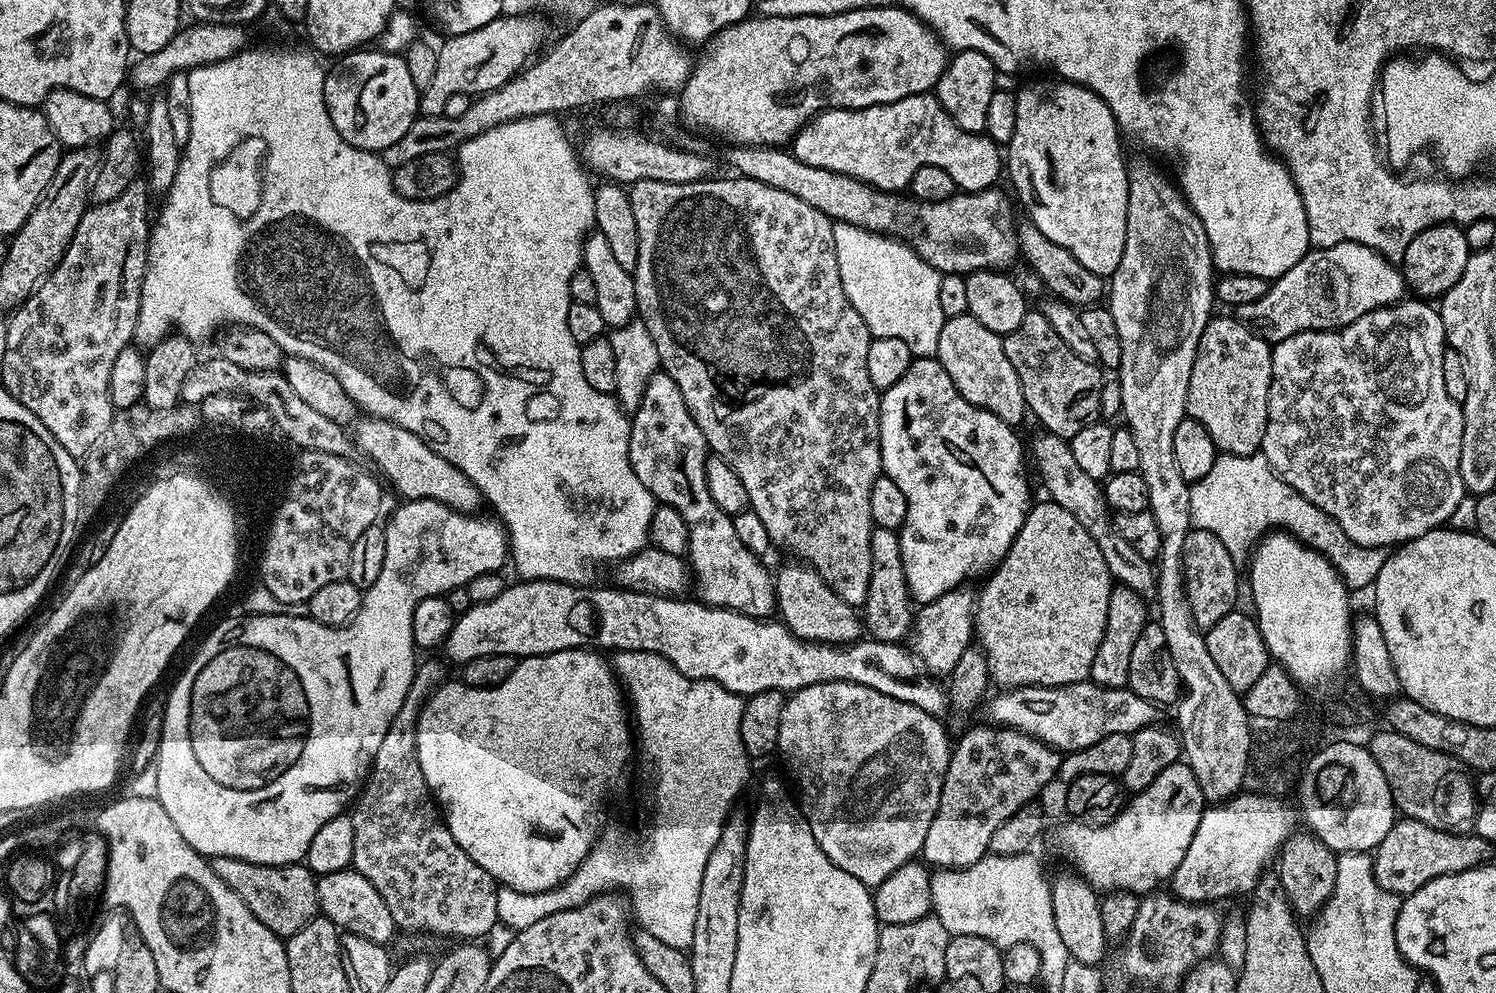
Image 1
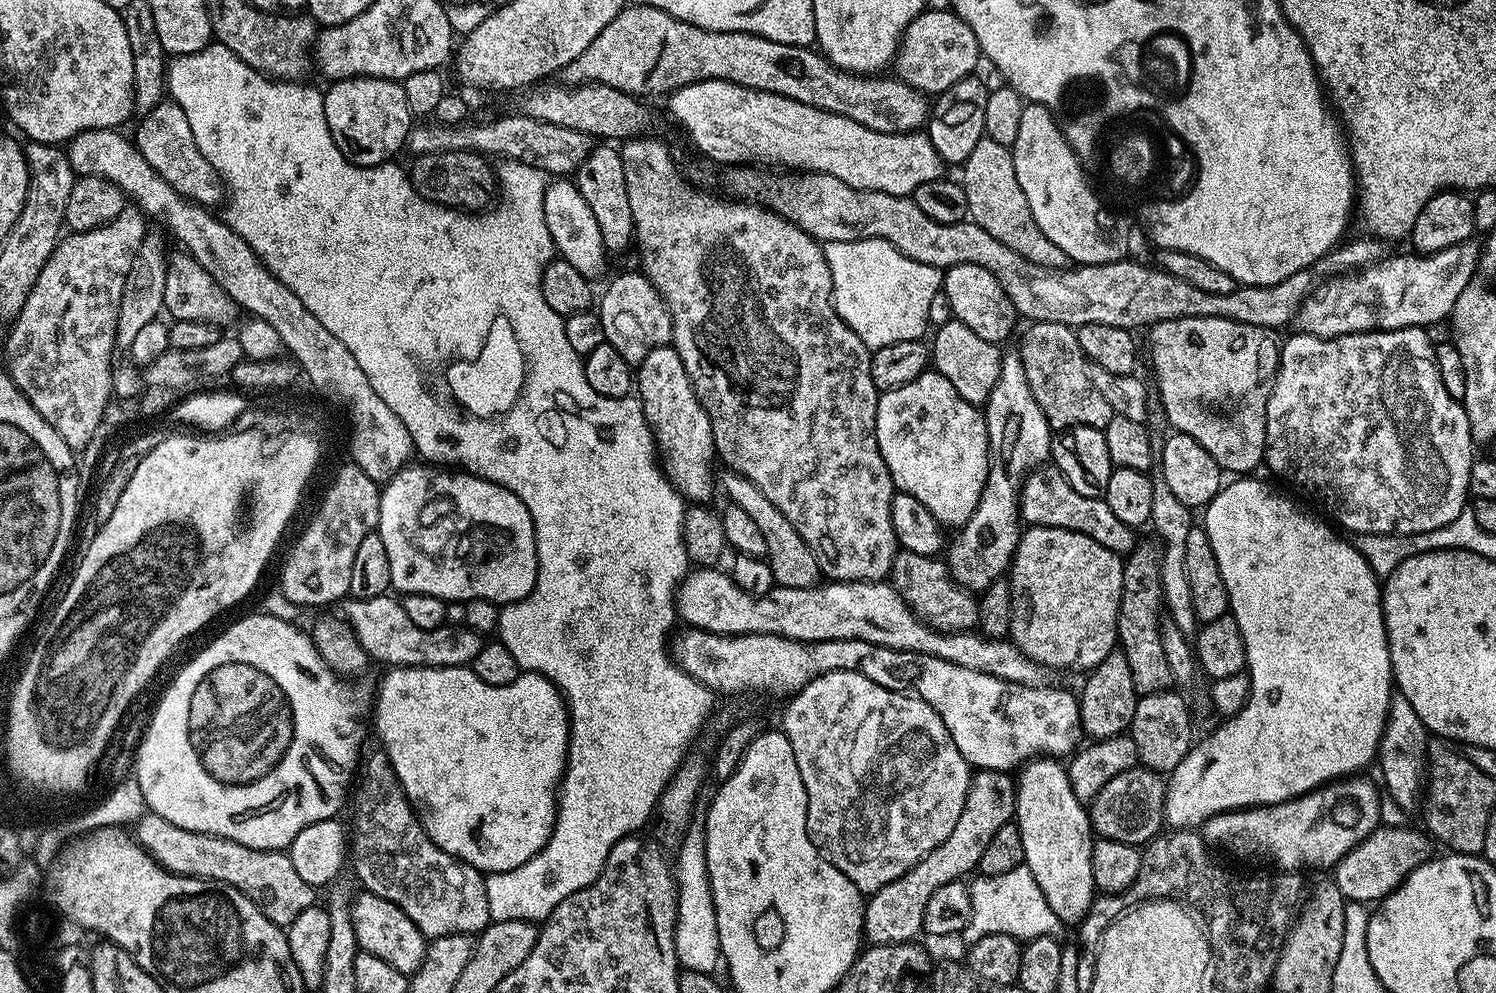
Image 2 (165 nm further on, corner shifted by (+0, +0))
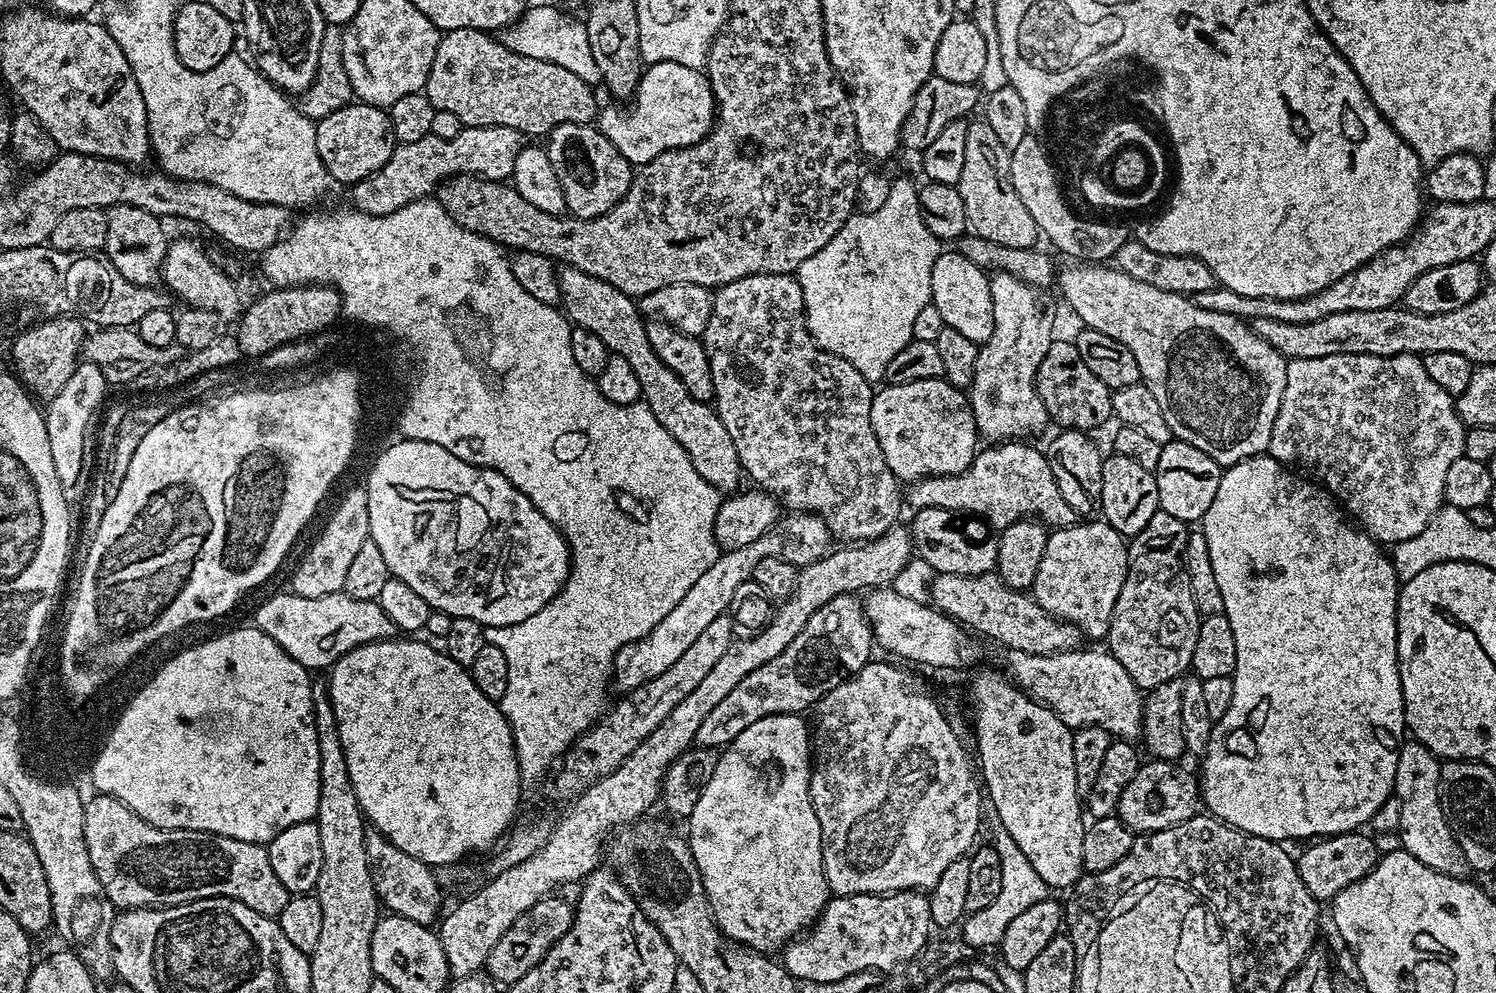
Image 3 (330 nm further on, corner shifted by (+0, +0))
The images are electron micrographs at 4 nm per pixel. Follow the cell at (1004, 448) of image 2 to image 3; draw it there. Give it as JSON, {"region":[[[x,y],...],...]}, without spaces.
{"region":[[[997,272],[990,279],[990,298],[994,301],[994,334],[979,345],[976,373],[970,389],[970,407],[976,431],[983,439],[984,436],[988,439],[985,441],[1020,442],[1049,427],[1048,411],[1042,398],[1038,398],[1036,371],[1038,366],[1042,366],[1042,358],[1046,358],[1046,350],[1050,350],[1054,339],[1052,327],[1056,324],[1056,304],[1050,293],[1014,278],[1014,274]]]}

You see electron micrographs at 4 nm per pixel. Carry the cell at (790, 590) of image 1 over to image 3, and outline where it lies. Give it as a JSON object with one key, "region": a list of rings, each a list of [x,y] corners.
{"region":[[[561,267],[558,275],[562,308],[569,321],[575,327],[590,330],[590,334],[598,334],[598,338],[602,338],[602,342],[606,342],[609,353],[626,358],[626,362],[630,362],[634,375],[638,378],[640,400],[651,410],[654,418],[658,418],[658,422],[662,422],[666,434],[670,434],[674,438],[674,442],[678,442],[678,446],[682,446],[682,450],[686,450],[694,470],[698,470],[698,474],[702,478],[706,478],[706,482],[717,488],[721,494],[735,493],[741,487],[740,480],[745,479],[745,474],[744,467],[740,465],[738,450],[734,450],[734,442],[730,439],[730,433],[726,431],[726,426],[722,426],[722,418],[717,414],[715,407],[711,403],[694,398],[694,394],[690,394],[690,390],[686,390],[686,386],[682,386],[682,378],[678,378],[678,374],[674,374],[674,370],[670,370],[670,366],[666,366],[666,362],[662,362],[662,358],[658,358],[658,354],[654,354],[654,346],[650,346],[650,338],[646,338],[646,320],[637,301],[633,297],[627,296],[622,290],[610,286],[610,282],[602,282],[602,278],[594,278],[594,274],[586,274],[577,268]]]}

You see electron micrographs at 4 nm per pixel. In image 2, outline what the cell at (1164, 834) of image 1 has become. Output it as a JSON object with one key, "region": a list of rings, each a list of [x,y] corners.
{"region":[[[1236,478],[1233,484],[1225,483],[1219,494],[1203,509],[1204,521],[1202,527],[1206,538],[1210,538],[1210,546],[1214,549],[1214,558],[1218,558],[1218,570],[1222,570],[1222,582],[1226,582],[1226,594],[1228,595],[1228,606],[1230,615],[1238,622],[1238,630],[1242,630],[1242,642],[1246,646],[1246,658],[1248,663],[1246,671],[1250,678],[1250,694],[1246,706],[1242,706],[1242,710],[1238,710],[1238,714],[1227,717],[1220,725],[1209,734],[1205,740],[1197,739],[1193,743],[1192,749],[1186,754],[1186,758],[1182,758],[1182,762],[1178,762],[1178,766],[1167,777],[1166,783],[1166,802],[1164,803],[1164,814],[1166,824],[1172,830],[1196,830],[1199,829],[1211,816],[1217,816],[1223,812],[1234,812],[1238,808],[1261,808],[1262,806],[1270,806],[1271,804],[1281,804],[1287,800],[1293,800],[1299,796],[1305,796],[1306,793],[1312,792],[1315,788],[1320,788],[1324,784],[1331,784],[1334,780],[1342,780],[1345,778],[1355,777],[1368,763],[1377,759],[1380,750],[1380,739],[1384,733],[1386,726],[1386,718],[1390,710],[1390,702],[1394,695],[1394,681],[1392,679],[1392,659],[1390,658],[1390,650],[1388,649],[1388,635],[1386,634],[1386,626],[1384,625],[1384,597],[1382,595],[1381,581],[1374,574],[1374,570],[1370,570],[1368,559],[1357,550],[1355,543],[1351,539],[1343,540],[1339,536],[1341,533],[1327,519],[1319,520],[1312,512],[1307,512],[1304,508],[1299,508],[1290,497],[1284,492],[1279,492],[1272,484],[1267,484],[1264,480],[1252,480],[1256,478]]]}

